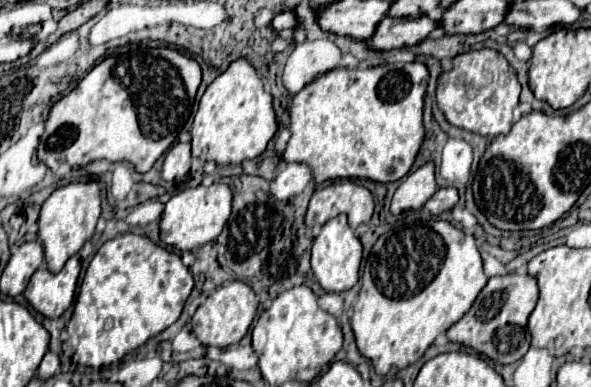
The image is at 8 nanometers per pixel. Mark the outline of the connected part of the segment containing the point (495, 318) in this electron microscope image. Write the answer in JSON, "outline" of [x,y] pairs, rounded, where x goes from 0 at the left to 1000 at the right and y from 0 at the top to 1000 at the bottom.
{"outline":[[[897,708],[836,713],[816,744],[799,796],[755,863],[765,884],[795,894],[805,910],[822,915],[836,935],[866,941],[880,930],[897,899],[897,863],[890,832],[907,791],[907,775],[910,775],[910,739],[904,713]]]}

